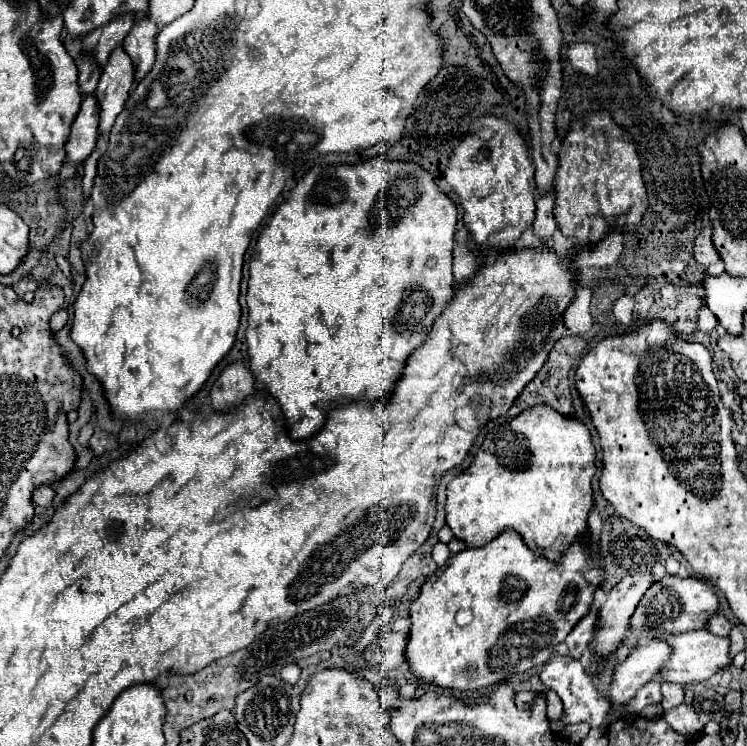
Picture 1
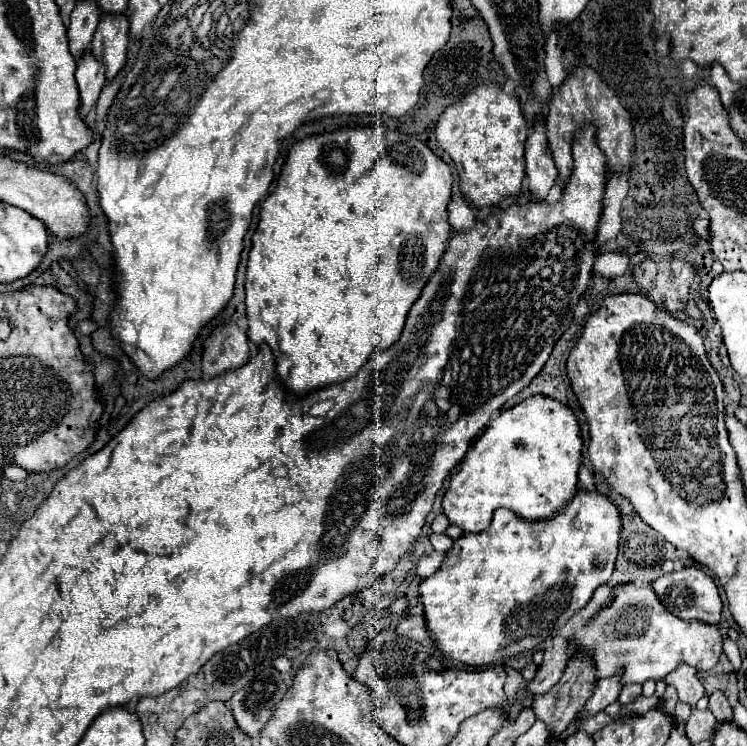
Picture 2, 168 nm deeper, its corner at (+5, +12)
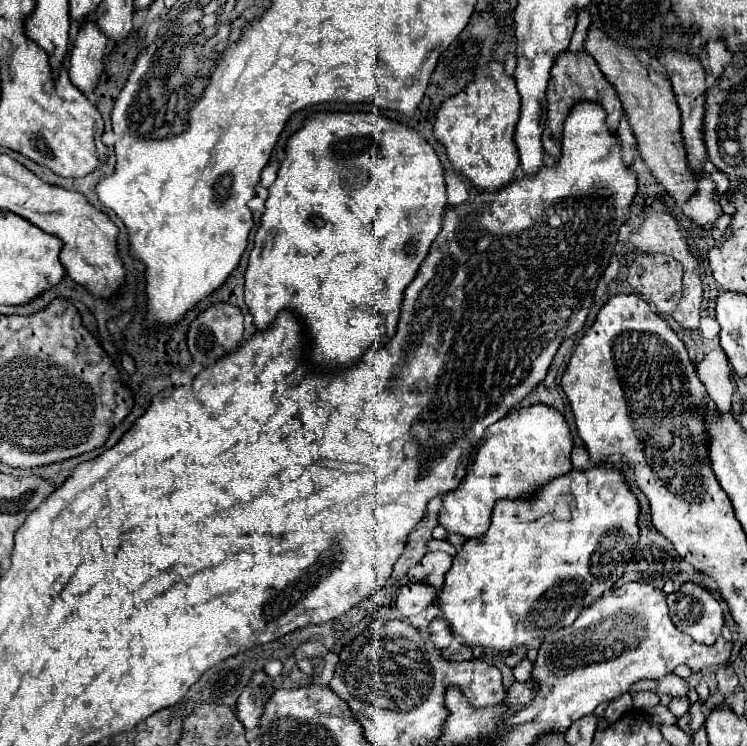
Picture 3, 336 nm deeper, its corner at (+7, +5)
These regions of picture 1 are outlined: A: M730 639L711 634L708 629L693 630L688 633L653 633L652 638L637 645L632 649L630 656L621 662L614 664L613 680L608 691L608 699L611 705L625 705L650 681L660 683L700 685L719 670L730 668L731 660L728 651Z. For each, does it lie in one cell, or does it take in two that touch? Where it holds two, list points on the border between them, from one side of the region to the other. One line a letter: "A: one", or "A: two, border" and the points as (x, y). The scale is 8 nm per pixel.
A: two, border (652, 638), (665, 641), (671, 650), (659, 670), (659, 680)

